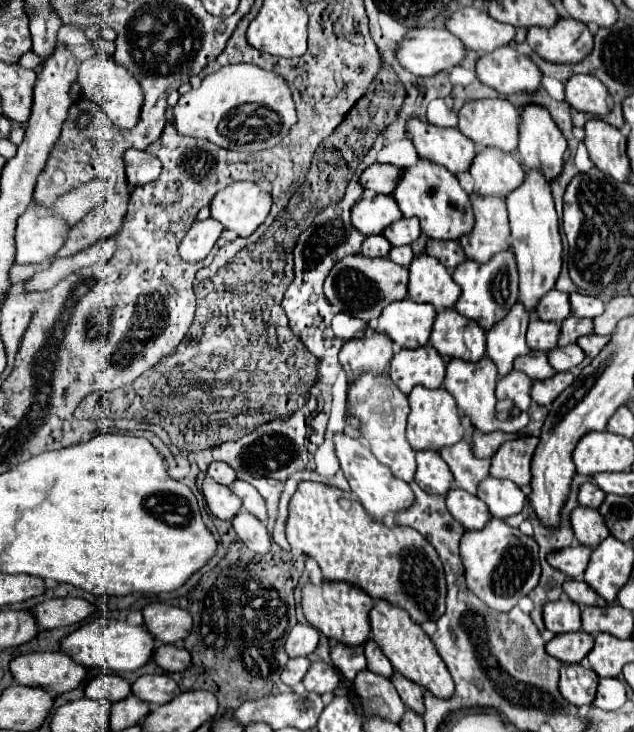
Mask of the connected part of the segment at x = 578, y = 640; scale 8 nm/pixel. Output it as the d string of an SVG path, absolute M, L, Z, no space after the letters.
M586 631L560 633L548 645L546 651L562 663L580 663L594 647L594 639Z

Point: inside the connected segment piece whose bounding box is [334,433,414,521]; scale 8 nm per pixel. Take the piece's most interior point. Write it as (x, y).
(380, 493)

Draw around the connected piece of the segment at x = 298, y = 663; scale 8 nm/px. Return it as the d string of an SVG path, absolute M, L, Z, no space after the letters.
M294 657L294 659L290 659L288 665L282 671L282 681L286 685L290 685L290 687L296 687L304 679L308 667L310 667L310 659L308 657Z

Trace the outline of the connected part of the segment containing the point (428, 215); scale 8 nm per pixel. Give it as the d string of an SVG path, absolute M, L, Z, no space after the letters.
M418 159L414 167L404 169L392 195L400 205L404 217L420 219L422 233L430 239L458 241L474 227L474 213L468 193L460 187L458 179L446 167L436 167L436 163L424 163L422 159Z

